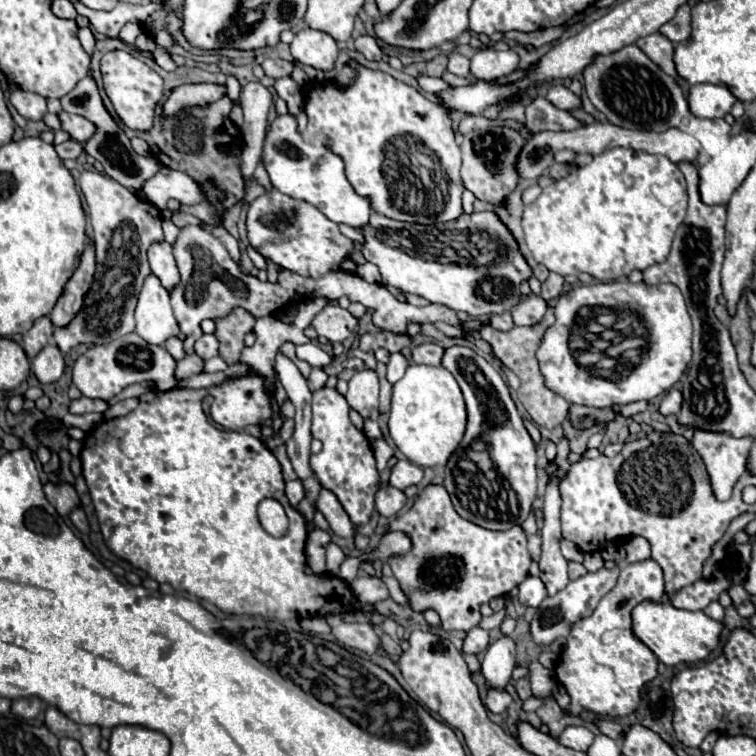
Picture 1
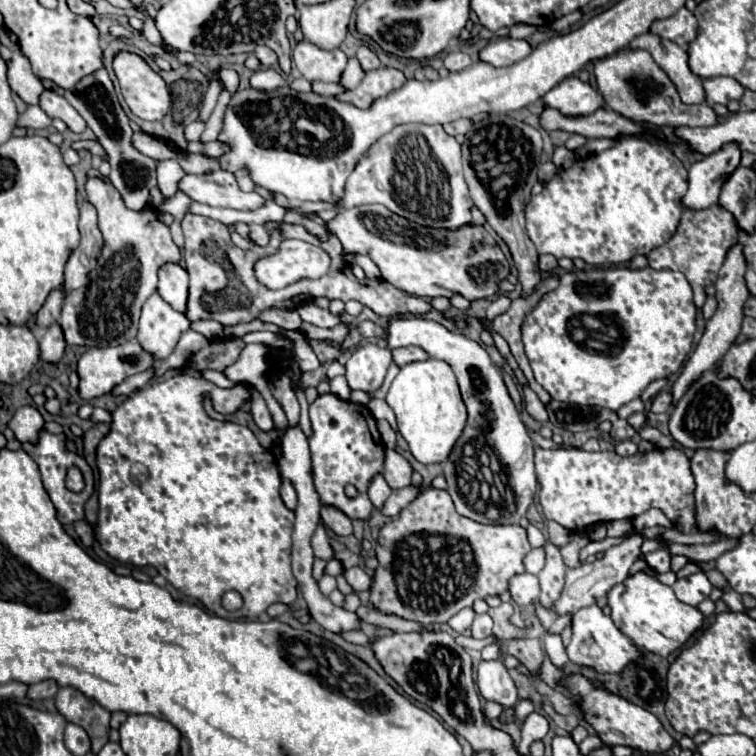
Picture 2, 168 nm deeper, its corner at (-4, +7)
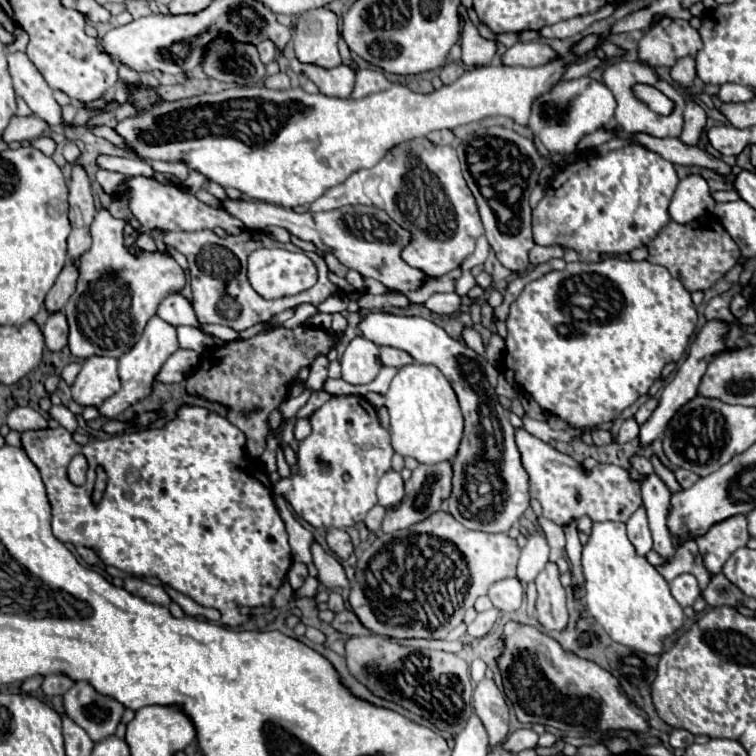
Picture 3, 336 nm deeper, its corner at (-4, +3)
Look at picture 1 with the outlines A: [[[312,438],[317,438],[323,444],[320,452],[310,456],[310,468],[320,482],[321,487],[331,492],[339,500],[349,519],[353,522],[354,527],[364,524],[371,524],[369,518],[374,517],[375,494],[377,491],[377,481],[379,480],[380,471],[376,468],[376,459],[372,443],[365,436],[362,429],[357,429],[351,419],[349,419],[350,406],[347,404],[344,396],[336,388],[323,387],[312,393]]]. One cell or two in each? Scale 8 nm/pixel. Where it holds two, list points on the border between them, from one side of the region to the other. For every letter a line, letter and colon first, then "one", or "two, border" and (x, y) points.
A: one

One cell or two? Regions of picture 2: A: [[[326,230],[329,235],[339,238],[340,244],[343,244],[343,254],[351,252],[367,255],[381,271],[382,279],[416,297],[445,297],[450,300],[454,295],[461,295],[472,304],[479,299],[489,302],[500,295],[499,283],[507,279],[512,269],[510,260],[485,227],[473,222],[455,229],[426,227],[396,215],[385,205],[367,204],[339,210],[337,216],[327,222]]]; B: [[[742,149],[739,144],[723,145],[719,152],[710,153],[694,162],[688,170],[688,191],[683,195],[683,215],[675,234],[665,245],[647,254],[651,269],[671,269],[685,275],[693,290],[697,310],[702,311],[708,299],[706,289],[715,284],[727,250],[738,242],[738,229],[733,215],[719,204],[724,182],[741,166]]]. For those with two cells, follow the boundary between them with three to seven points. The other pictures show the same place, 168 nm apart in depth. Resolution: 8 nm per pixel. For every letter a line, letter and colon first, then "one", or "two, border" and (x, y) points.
A: one
B: two, border (718, 204), (697, 209), (684, 208)

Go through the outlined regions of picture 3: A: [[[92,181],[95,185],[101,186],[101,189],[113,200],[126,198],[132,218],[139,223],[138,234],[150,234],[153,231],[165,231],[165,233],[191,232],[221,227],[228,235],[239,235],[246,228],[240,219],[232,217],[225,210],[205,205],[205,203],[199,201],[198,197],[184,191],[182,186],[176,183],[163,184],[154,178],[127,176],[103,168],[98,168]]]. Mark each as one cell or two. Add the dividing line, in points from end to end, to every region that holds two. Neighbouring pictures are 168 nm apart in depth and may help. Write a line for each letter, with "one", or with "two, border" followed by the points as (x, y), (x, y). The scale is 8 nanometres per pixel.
A: one

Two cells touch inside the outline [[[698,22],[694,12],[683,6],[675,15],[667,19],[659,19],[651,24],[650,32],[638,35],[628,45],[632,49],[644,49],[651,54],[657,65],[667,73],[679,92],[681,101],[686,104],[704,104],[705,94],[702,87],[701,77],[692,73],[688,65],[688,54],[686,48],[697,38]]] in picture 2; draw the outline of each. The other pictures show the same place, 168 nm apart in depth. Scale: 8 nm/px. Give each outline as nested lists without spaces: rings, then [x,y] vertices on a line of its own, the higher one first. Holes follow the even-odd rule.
[[[683,6],[675,15],[652,23],[650,32],[673,41],[679,47],[686,49],[697,38],[698,22],[694,12],[689,11],[687,7]]]
[[[647,32],[638,35],[628,45],[632,49],[644,49],[651,54],[657,65],[667,73],[679,92],[681,101],[686,104],[704,104],[705,94],[701,77],[692,73],[688,65],[687,50],[675,42]]]

